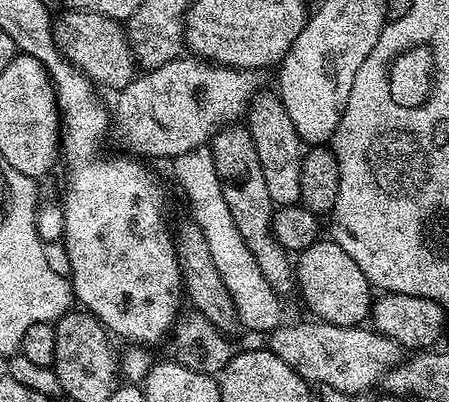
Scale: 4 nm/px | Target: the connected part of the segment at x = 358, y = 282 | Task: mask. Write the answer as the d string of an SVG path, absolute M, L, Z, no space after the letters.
M321 238L311 243L305 251L299 252L294 263L294 283L298 295L300 291L317 320L339 327L354 327L369 318L374 298L373 288L362 269L358 269L354 257L350 257L346 249L342 249L342 245L331 238Z

